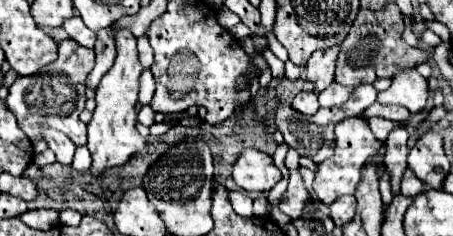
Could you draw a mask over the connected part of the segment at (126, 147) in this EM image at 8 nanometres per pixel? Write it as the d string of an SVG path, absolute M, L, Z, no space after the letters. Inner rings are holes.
M115 28L115 48L117 58L111 70L101 78L101 84L95 94L95 112L91 122L87 124L87 148L91 152L93 164L91 172L99 176L105 168L121 166L125 164L133 154L141 152L145 148L145 138L137 132L137 102L139 102L139 76L143 72L143 66L139 62L137 52L137 40L131 34L129 28Z

